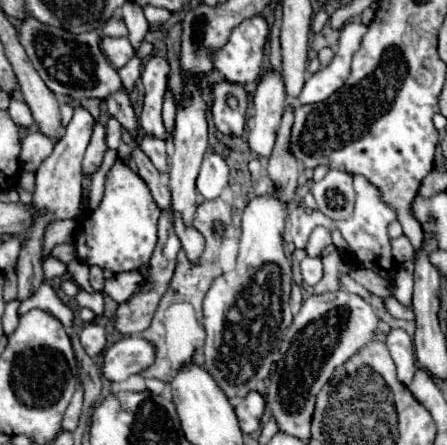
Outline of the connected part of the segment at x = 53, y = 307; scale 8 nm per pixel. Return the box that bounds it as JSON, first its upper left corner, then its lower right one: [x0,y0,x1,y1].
[20,282,74,328]

